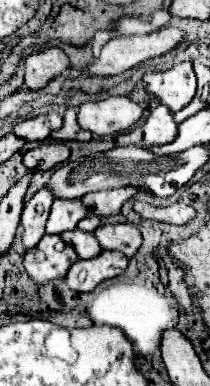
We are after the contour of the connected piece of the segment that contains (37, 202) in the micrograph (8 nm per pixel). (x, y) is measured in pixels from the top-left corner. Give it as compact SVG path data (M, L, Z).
M48 188L38 190L32 196L32 200L26 202L26 206L22 210L22 226L24 226L22 242L24 242L26 250L34 248L40 242L40 238L44 236L44 232L46 232L44 226L46 226L52 202L54 202L54 194Z

